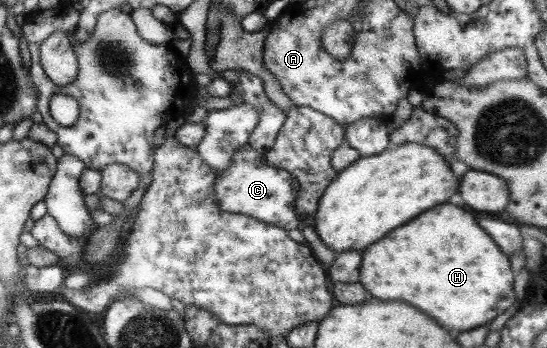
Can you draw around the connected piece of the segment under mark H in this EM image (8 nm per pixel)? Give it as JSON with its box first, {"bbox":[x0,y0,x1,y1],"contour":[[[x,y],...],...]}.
{"bbox":[359,203,515,331],"contour":[[[442,203],[442,205],[434,205],[432,209],[420,213],[420,217],[412,219],[408,225],[402,225],[398,229],[392,229],[388,231],[380,241],[372,243],[365,247],[366,251],[362,251],[362,267],[360,267],[359,282],[362,287],[376,299],[382,299],[382,301],[404,301],[404,303],[410,303],[414,305],[416,309],[420,309],[422,313],[426,313],[428,317],[432,317],[440,327],[444,327],[446,331],[450,329],[456,329],[456,331],[468,331],[468,329],[474,329],[480,327],[481,325],[488,324],[497,315],[500,315],[505,309],[510,307],[515,302],[514,290],[512,290],[512,281],[514,281],[513,274],[515,273],[515,267],[512,267],[514,271],[510,271],[510,265],[508,265],[508,257],[502,255],[496,247],[496,243],[478,227],[478,223],[474,221],[474,217],[456,207],[456,205],[448,205],[448,203]]]}

